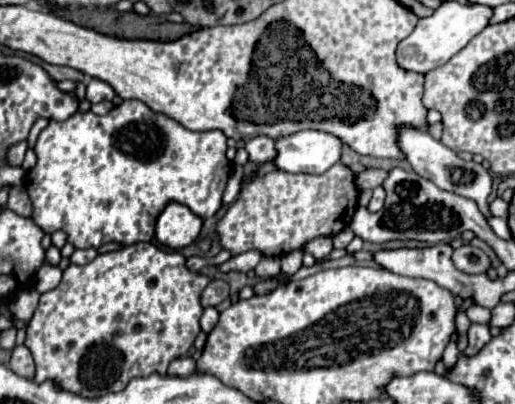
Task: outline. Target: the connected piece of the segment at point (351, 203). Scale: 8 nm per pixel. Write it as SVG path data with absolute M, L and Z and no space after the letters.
M343 162L317 176L273 170L241 188L239 198L217 222L215 234L231 258L249 250L257 250L263 256L283 256L291 250L303 250L313 238L339 234L349 226L357 210L357 198L355 172Z

